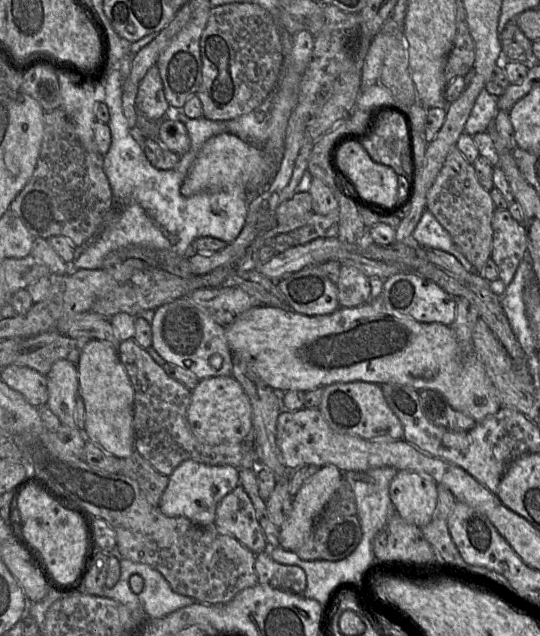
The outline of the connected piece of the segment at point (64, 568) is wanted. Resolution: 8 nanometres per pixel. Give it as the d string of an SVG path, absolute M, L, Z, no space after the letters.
M33 485L22 491L16 503L24 537L41 552L55 579L66 586L80 583L90 554L87 531L80 516Z

